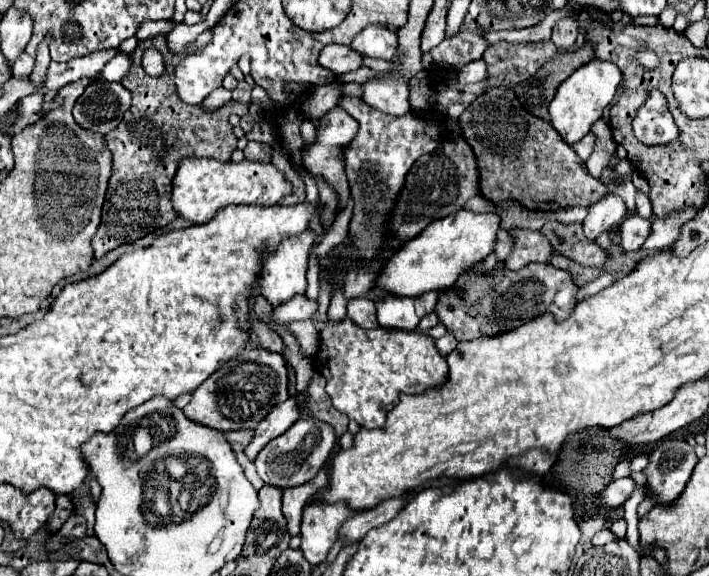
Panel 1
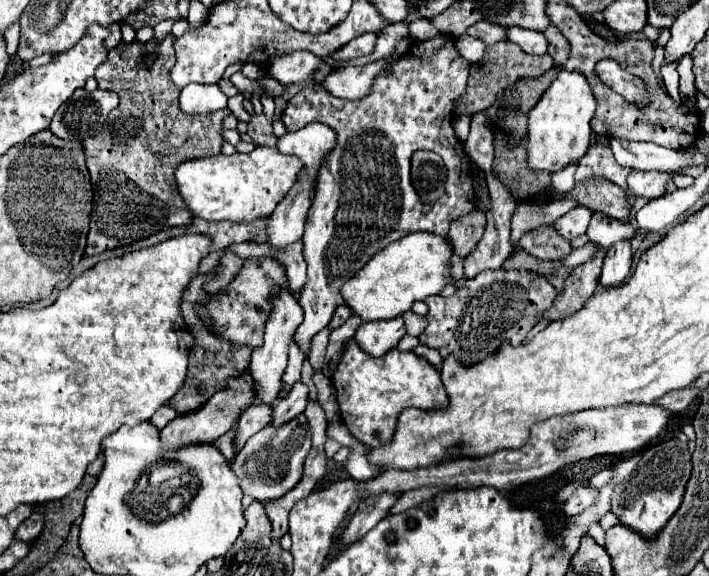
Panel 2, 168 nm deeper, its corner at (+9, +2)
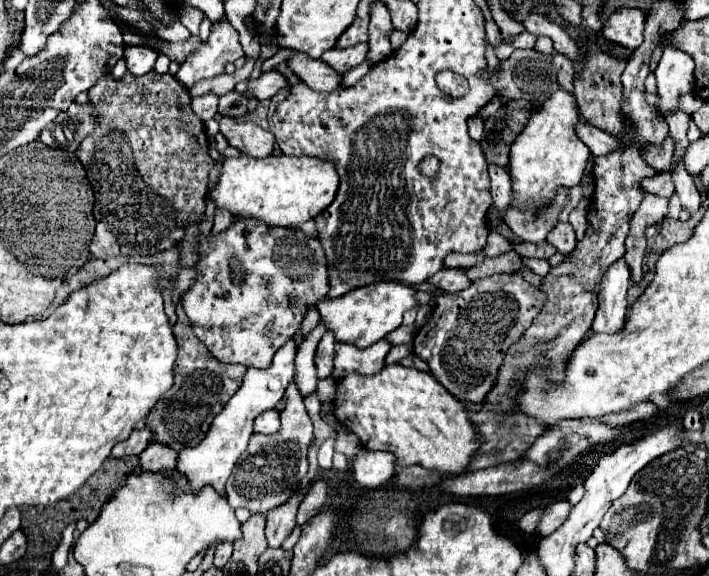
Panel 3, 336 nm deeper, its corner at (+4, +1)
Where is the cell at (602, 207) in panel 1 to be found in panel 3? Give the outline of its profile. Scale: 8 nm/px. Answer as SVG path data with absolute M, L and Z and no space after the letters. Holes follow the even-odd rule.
M558 222L552 232L546 236L546 242L550 242L558 252L562 252L564 256L570 254L576 246L576 236L574 236L574 230L570 224L562 224Z

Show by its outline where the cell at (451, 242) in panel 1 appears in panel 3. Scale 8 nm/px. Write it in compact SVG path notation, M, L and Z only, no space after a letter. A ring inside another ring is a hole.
M390 282L370 284L366 288L348 292L342 298L320 300L316 304L320 320L324 322L326 330L334 334L334 340L340 344L354 344L356 348L368 348L378 340L382 340L392 330L396 330L402 324L402 314L414 306L416 306L416 290L406 284L390 284Z

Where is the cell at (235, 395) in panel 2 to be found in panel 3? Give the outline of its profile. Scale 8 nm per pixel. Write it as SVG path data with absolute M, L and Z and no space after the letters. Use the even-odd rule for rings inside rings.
M152 444L140 454L140 468L146 472L168 472L176 468L176 456L174 450Z

